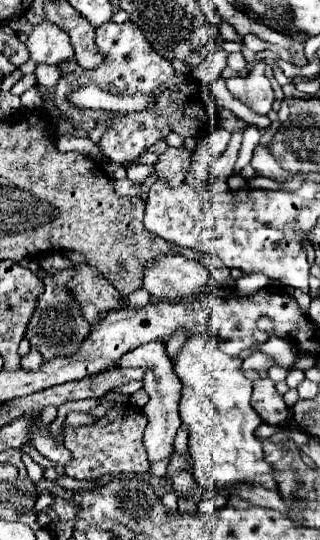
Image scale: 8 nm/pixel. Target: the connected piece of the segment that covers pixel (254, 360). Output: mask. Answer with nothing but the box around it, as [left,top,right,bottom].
[241,350,275,376]

